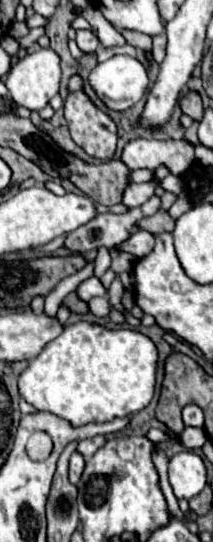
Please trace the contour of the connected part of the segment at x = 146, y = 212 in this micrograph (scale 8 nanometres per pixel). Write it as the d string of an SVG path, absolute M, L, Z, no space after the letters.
M153 195L147 203L143 203L139 207L131 207L121 215L101 213L95 219L91 219L89 223L81 225L79 229L71 231L65 237L63 247L69 249L71 253L79 253L79 255L83 255L87 251L97 251L99 247L115 247L131 235L137 219L155 215L159 211L159 207L161 207L161 197Z

